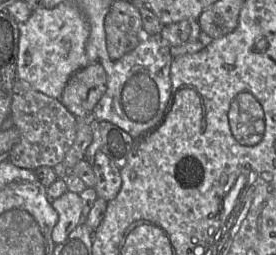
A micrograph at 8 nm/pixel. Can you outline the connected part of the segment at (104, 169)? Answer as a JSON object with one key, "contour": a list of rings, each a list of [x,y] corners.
{"contour":[[[99,149],[95,155],[93,170],[96,177],[94,189],[97,196],[107,202],[111,201],[117,196],[121,188],[120,168]]]}

